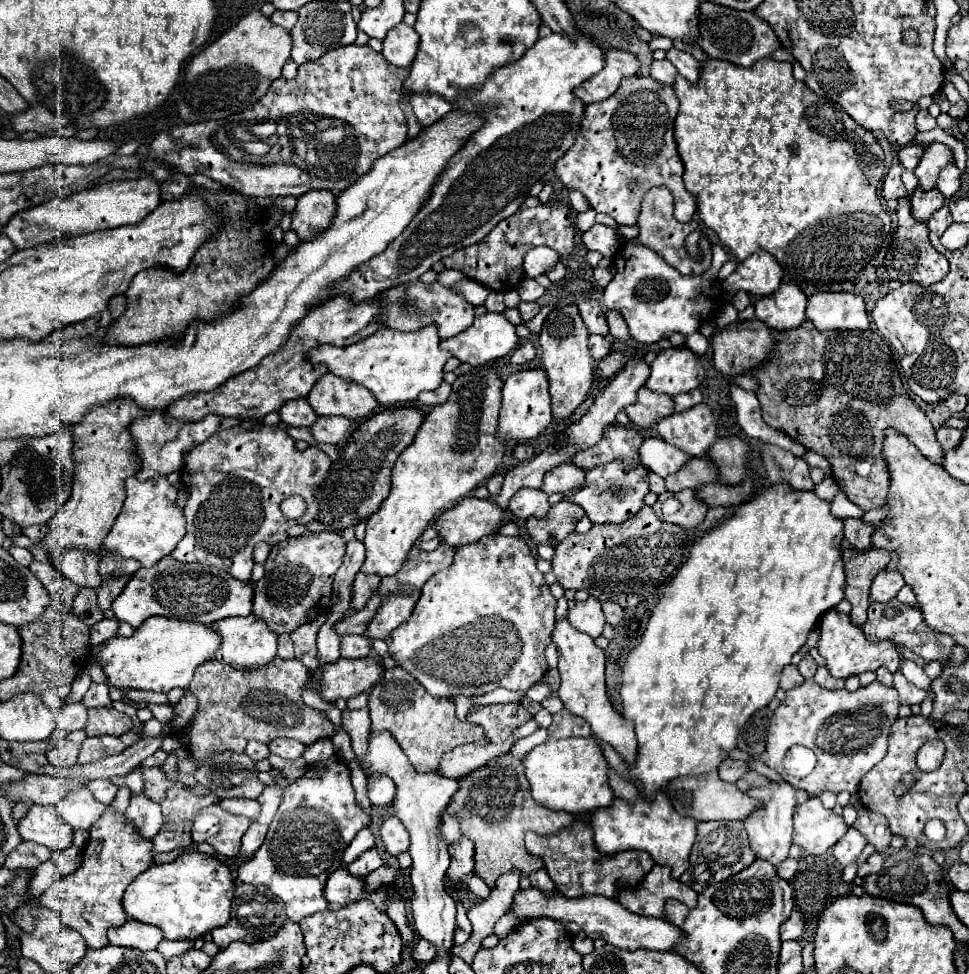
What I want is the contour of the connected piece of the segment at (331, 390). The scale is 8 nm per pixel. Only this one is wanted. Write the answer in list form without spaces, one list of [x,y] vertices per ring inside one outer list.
[[[330,372],[316,382],[306,400],[318,416],[344,416],[348,420],[370,416],[378,408],[368,390],[348,384]]]

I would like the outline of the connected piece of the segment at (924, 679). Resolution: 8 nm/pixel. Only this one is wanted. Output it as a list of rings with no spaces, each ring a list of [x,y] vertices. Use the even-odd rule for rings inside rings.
[[[904,660],[900,672],[902,672],[902,674],[904,674],[912,684],[924,688],[924,690],[928,692],[928,698],[934,700],[934,694],[932,694],[932,690],[930,690],[930,682],[932,682],[932,680],[924,674],[924,670],[922,670],[918,664],[914,664],[914,662],[910,662],[910,660]]]

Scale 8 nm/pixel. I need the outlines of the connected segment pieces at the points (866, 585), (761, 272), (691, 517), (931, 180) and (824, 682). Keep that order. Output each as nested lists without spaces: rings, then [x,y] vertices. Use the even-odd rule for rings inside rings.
[[[870,548],[868,552],[856,552],[856,550],[842,550],[844,558],[844,572],[846,572],[846,584],[844,584],[844,598],[852,604],[850,620],[854,626],[862,626],[866,622],[866,610],[868,610],[868,596],[872,580],[880,570],[886,568],[890,556],[886,550]]]
[[[754,252],[744,262],[738,264],[736,272],[724,280],[722,292],[728,300],[728,294],[746,290],[752,296],[768,296],[782,282],[782,268],[776,264],[776,258],[768,252]]]
[[[684,490],[684,492],[676,492],[676,494],[664,492],[664,494],[658,498],[658,502],[654,504],[654,512],[656,512],[656,516],[658,516],[662,522],[672,522],[672,524],[678,524],[678,526],[682,526],[682,528],[696,528],[696,526],[704,520],[706,510],[708,510],[708,506],[696,504],[696,496],[694,496],[692,490]],[[670,496],[674,496],[676,500],[680,500],[682,506],[680,506],[678,512],[674,512],[674,514],[670,514],[670,516],[664,516],[664,514],[660,512],[660,506],[662,506],[662,502],[664,502],[666,498],[670,498]]]
[[[934,142],[934,144],[926,146],[926,152],[914,170],[914,174],[918,178],[918,186],[922,190],[930,190],[936,184],[936,176],[950,160],[952,160],[952,150],[946,148],[944,144]]]
[[[825,665],[818,667],[816,674],[814,675],[814,681],[823,688],[830,690],[841,689],[844,688],[845,685],[845,680],[831,676]]]

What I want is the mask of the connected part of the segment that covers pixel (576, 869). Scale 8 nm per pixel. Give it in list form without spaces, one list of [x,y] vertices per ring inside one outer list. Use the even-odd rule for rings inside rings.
[[[576,820],[570,828],[562,828],[558,834],[540,836],[536,832],[526,832],[526,848],[544,860],[548,876],[568,898],[578,898],[584,894],[616,898],[616,888],[620,888],[620,884],[638,884],[638,880],[644,878],[644,874],[648,874],[654,866],[650,854],[642,850],[626,850],[616,854],[598,852],[594,846],[592,828],[588,828],[584,820]]]

